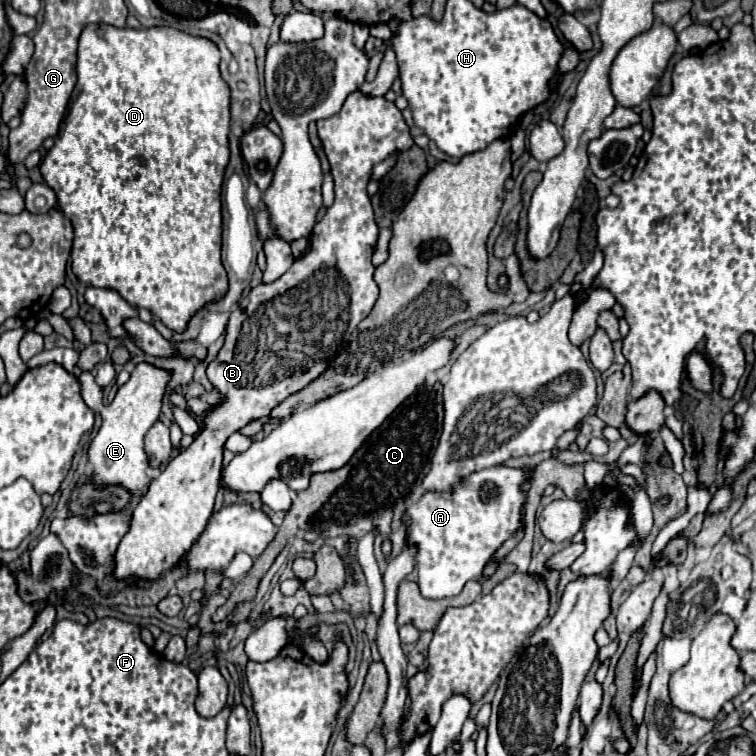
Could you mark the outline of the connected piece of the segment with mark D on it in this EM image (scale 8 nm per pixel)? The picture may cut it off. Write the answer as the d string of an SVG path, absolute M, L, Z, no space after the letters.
M90 24L84 28L78 46L78 82L70 98L68 114L54 146L48 150L40 164L44 182L56 192L60 210L74 226L72 246L72 270L80 282L96 288L116 290L130 306L150 310L158 320L174 332L184 332L190 318L208 302L224 296L228 290L228 276L220 260L222 246L222 182L230 160L228 135L230 132L230 90L220 76L220 52L208 38L196 38L186 32L168 26L156 26L148 30L114 28L106 24Z

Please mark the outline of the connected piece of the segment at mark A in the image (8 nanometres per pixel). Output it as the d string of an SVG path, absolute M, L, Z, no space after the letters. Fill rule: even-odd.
M494 466L470 474L462 482L458 482L452 492L426 492L420 496L418 502L408 506L404 524L408 530L408 540L412 540L418 546L418 586L424 598L438 600L456 596L468 580L480 578L482 568L486 566L494 550L498 550L500 544L520 528L520 508L524 502L520 494L520 484L524 482L524 478L526 472L520 468Z

